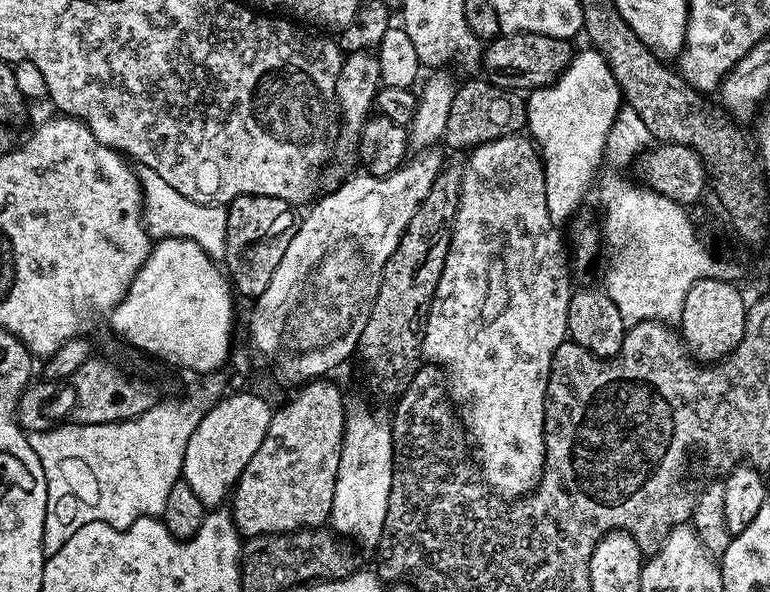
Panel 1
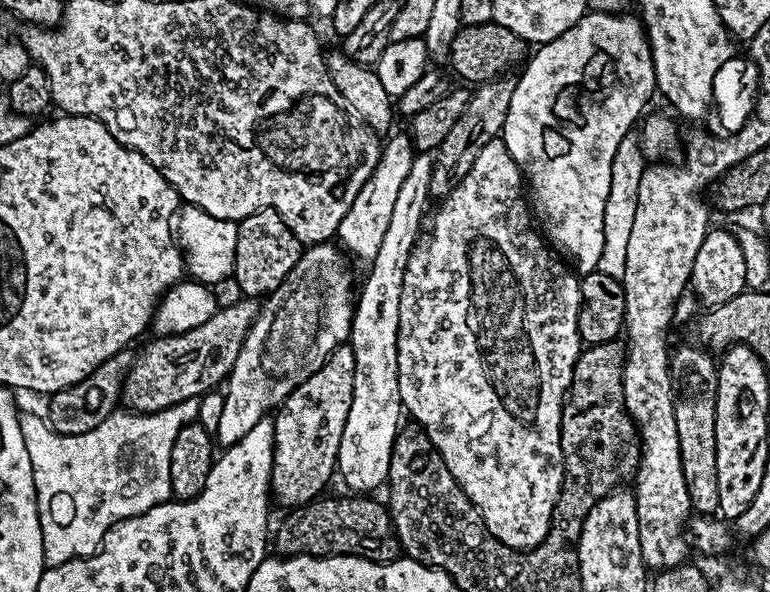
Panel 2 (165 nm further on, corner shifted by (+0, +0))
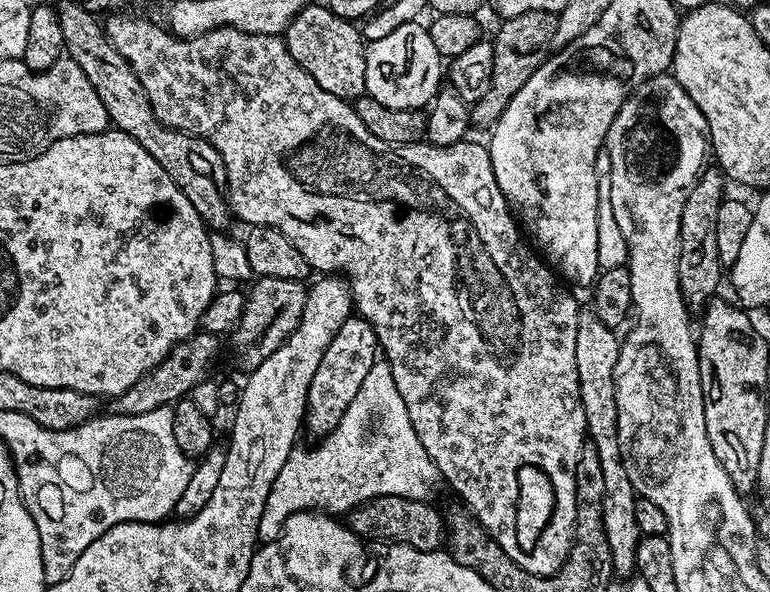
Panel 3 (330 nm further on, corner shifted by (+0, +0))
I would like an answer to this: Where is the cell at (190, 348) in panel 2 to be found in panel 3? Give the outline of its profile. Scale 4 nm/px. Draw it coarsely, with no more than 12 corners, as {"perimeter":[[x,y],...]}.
{"perimeter":[[262,276],[230,333],[236,364],[254,369],[302,318],[308,288]]}

